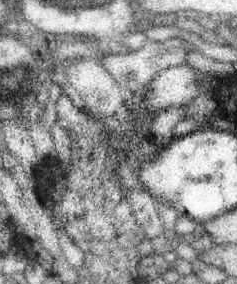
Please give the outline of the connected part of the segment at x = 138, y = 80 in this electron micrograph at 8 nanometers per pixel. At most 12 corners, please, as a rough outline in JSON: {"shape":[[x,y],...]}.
{"shape":[[148,40],[124,55],[105,54],[101,68],[125,94],[162,70],[183,65],[193,44]]}

